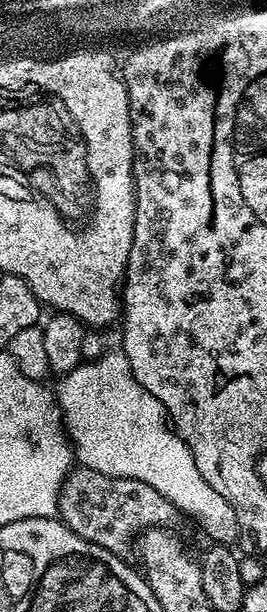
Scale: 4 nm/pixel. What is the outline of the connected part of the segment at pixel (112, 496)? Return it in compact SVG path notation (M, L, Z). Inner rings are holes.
M73 466L57 497L58 518L78 537L121 557L136 543L140 532L150 527L167 528L178 518L176 506L158 489L137 479L98 473L89 467Z

